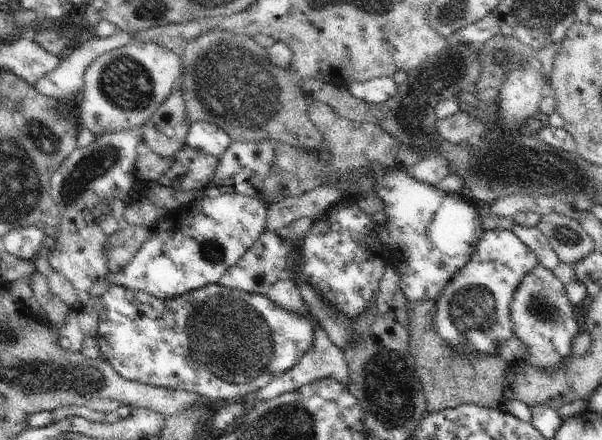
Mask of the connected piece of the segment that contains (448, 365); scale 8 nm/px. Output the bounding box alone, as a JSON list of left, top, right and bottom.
[409,300,510,413]

